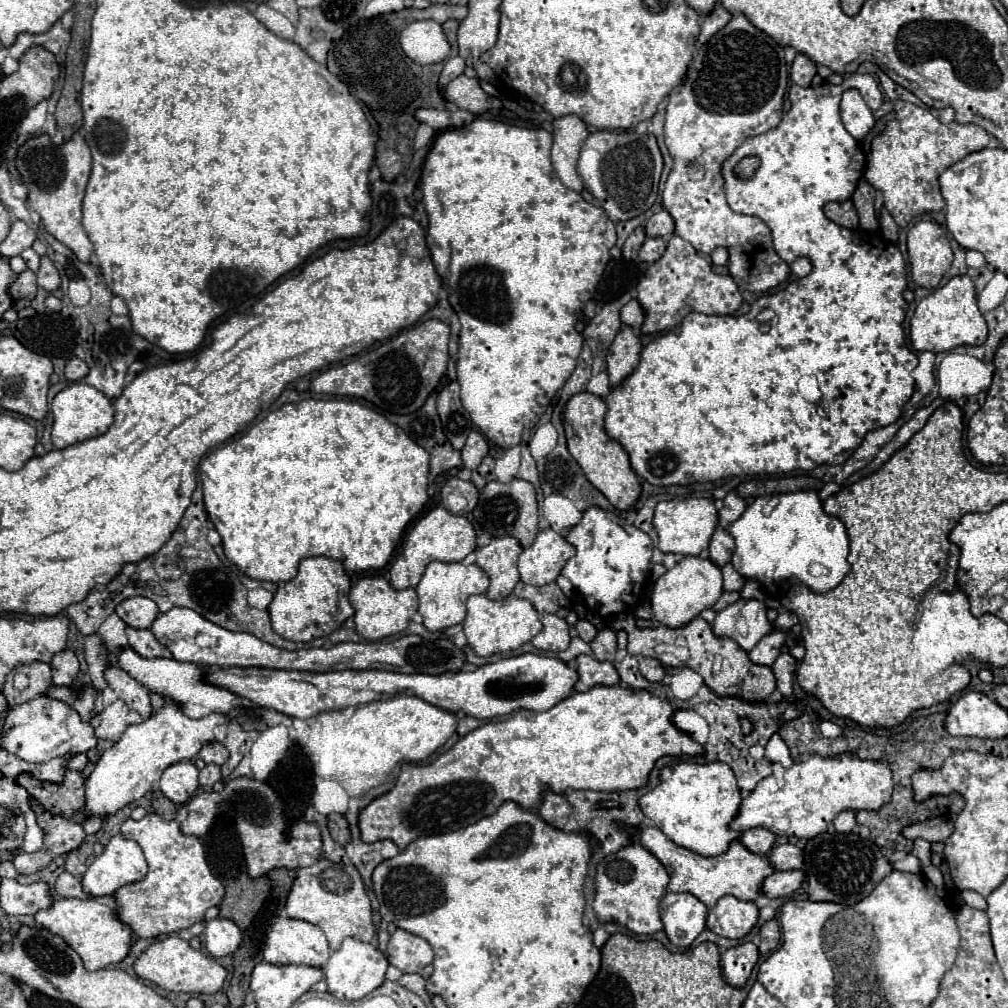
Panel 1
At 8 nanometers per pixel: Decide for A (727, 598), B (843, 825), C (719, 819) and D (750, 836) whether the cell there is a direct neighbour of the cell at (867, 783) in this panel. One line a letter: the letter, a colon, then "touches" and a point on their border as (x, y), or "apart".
A: apart
B: touches (840, 813)
C: touches (734, 819)
D: touches (760, 827)

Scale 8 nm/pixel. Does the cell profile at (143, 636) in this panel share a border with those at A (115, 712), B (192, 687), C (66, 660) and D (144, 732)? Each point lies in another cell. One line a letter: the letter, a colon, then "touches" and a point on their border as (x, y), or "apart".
A: apart
B: touches (147, 657)
C: apart
D: apart

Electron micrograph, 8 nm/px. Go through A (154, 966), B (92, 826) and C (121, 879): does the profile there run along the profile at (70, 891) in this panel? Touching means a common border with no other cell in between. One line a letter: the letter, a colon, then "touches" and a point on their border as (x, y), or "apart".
A: apart
B: apart
C: touches (84, 889)

